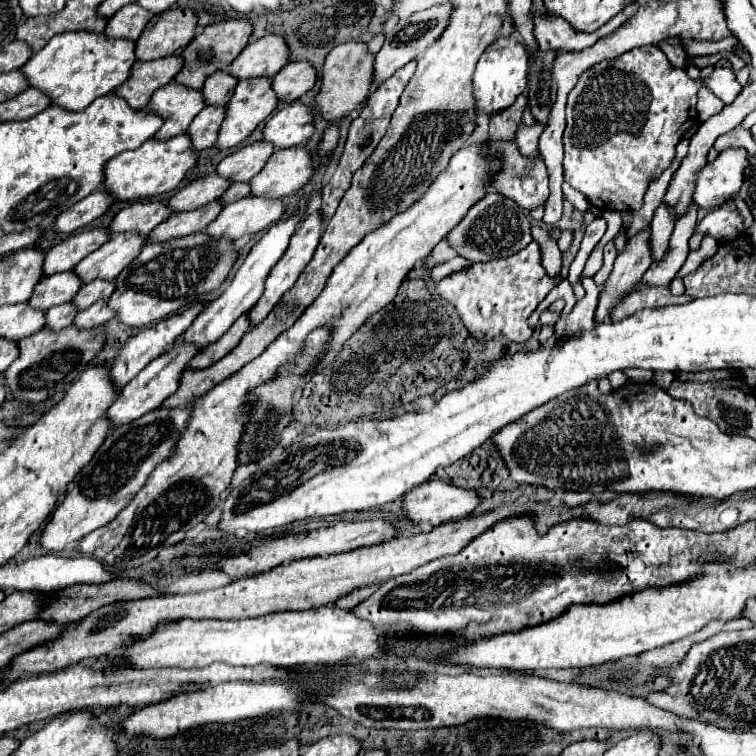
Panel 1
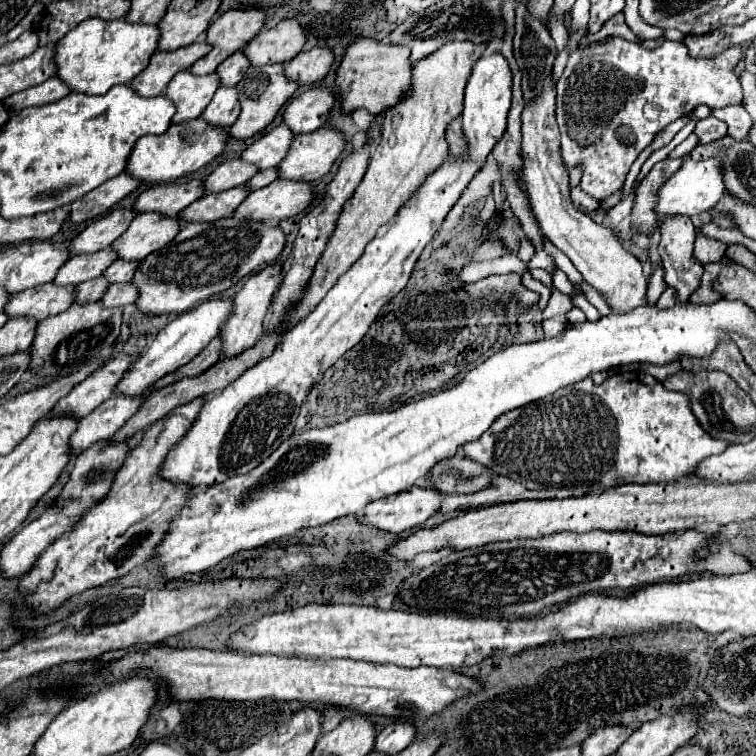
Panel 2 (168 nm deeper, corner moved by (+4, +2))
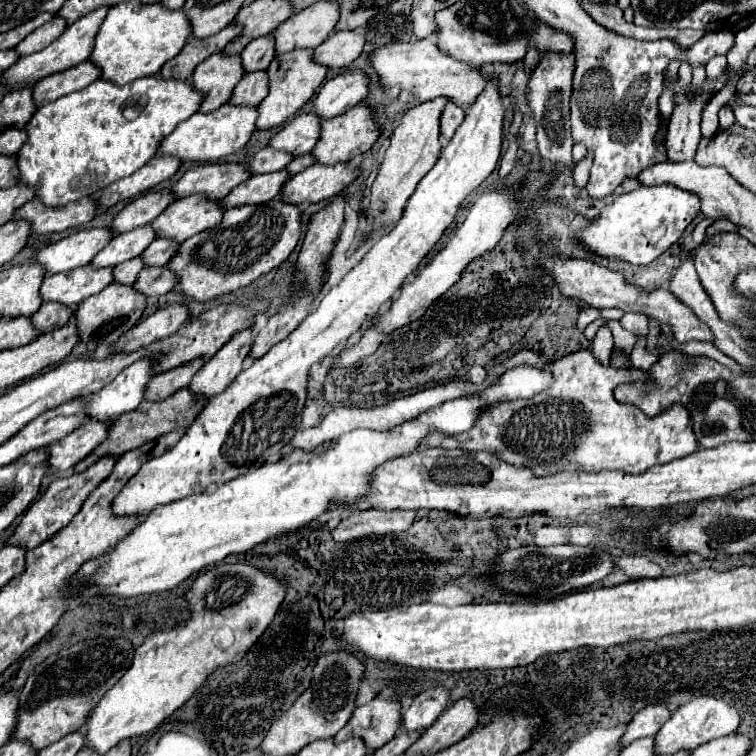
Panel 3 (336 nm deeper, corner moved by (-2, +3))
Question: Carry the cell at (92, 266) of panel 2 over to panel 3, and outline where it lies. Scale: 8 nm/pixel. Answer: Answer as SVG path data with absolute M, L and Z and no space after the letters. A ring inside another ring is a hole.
M150 224L118 234L102 252L96 254L92 266L118 266L120 262L140 256L156 238L156 230Z

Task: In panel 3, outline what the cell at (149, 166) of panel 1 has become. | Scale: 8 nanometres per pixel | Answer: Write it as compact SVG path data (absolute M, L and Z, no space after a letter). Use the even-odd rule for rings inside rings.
M224 104L212 114L196 112L188 120L180 122L180 126L176 126L176 130L160 142L158 154L162 156L172 154L172 156L182 158L182 162L188 162L188 160L190 162L218 162L224 156L234 154L246 146L246 142L256 132L256 118L258 118L258 108L234 106L234 104Z

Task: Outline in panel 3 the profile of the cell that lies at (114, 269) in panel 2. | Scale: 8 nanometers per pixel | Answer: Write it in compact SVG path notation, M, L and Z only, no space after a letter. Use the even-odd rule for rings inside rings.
M156 238L152 246L146 248L144 262L146 266L166 266L176 256L176 250L180 250L180 244L170 242L170 238Z

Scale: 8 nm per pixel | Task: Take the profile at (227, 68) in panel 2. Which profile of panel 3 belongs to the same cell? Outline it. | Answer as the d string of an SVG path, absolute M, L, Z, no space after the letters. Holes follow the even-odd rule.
M266 34L262 38L252 40L244 50L242 50L242 64L246 72L256 72L256 70L266 70L272 62L272 58L276 56L276 48L274 48L274 38L272 34Z

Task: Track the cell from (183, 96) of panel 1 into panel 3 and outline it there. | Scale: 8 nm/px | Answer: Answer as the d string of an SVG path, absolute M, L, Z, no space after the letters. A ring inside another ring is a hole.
M212 54L200 66L196 66L192 84L206 94L198 112L208 114L226 104L236 88L236 82L244 76L240 54Z

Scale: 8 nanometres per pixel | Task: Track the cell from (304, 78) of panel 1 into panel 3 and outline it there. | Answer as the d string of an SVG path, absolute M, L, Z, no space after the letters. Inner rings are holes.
M340 30L334 32L326 38L326 42L322 42L316 50L314 50L314 60L332 68L332 70L340 70L346 68L348 64L352 64L366 42L366 36L362 36L364 32L360 30Z

